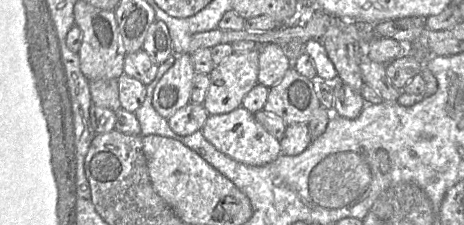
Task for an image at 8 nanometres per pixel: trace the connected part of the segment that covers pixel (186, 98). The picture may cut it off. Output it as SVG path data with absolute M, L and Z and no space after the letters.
M189 53L175 57L175 61L157 83L152 104L159 115L170 118L190 102L192 81L196 71Z

